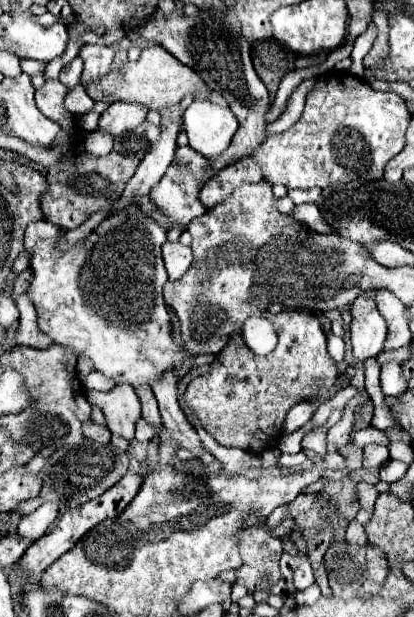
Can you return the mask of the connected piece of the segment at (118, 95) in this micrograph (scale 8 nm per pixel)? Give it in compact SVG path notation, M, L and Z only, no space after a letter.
M151 45L151 47L143 49L141 57L135 63L125 63L119 69L111 69L107 75L103 75L103 79L87 83L85 91L93 101L103 101L103 103L135 101L135 103L141 103L141 105L145 105L149 109L157 109L157 111L169 109L171 105L179 103L187 93L191 93L199 99L207 99L207 95L211 93L209 87L201 81L201 77L193 69L175 61L175 57L171 57L159 45Z

